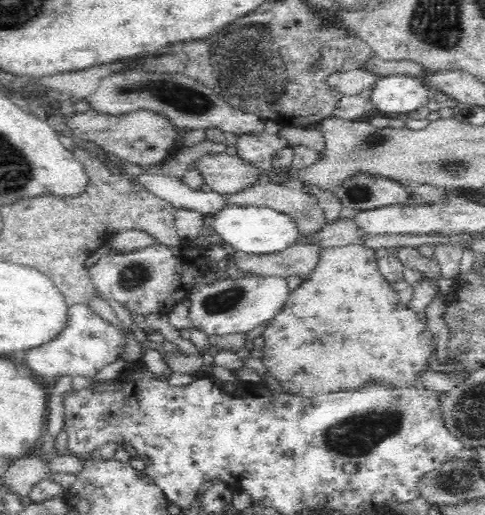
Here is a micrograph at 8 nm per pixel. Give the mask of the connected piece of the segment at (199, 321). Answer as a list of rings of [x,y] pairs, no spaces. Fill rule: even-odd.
[[[246,275],[240,279],[225,276],[211,285],[193,287],[187,297],[190,327],[204,333],[206,337],[244,334],[272,320],[285,305],[288,293],[285,277],[277,276]]]

